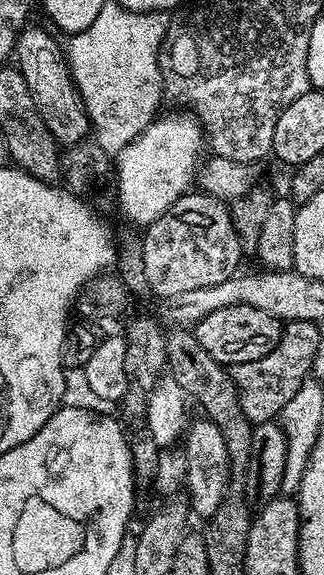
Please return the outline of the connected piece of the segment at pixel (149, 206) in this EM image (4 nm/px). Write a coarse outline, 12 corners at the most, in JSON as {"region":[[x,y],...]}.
{"region":[[183,110],[119,152],[119,206],[152,224],[192,191],[205,148]]}

